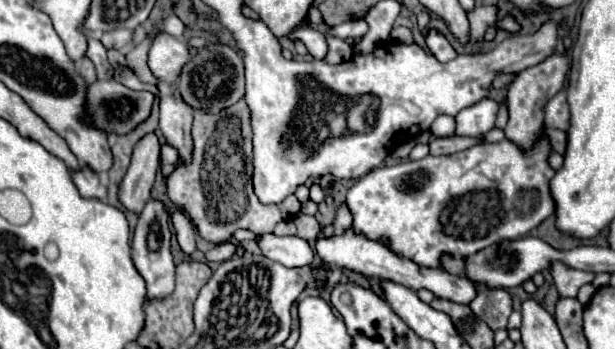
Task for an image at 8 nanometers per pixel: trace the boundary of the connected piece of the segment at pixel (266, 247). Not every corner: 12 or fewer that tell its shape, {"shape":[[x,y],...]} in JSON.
{"shape":[[265,234],[263,256],[287,268],[311,266],[315,248],[299,236]]}

